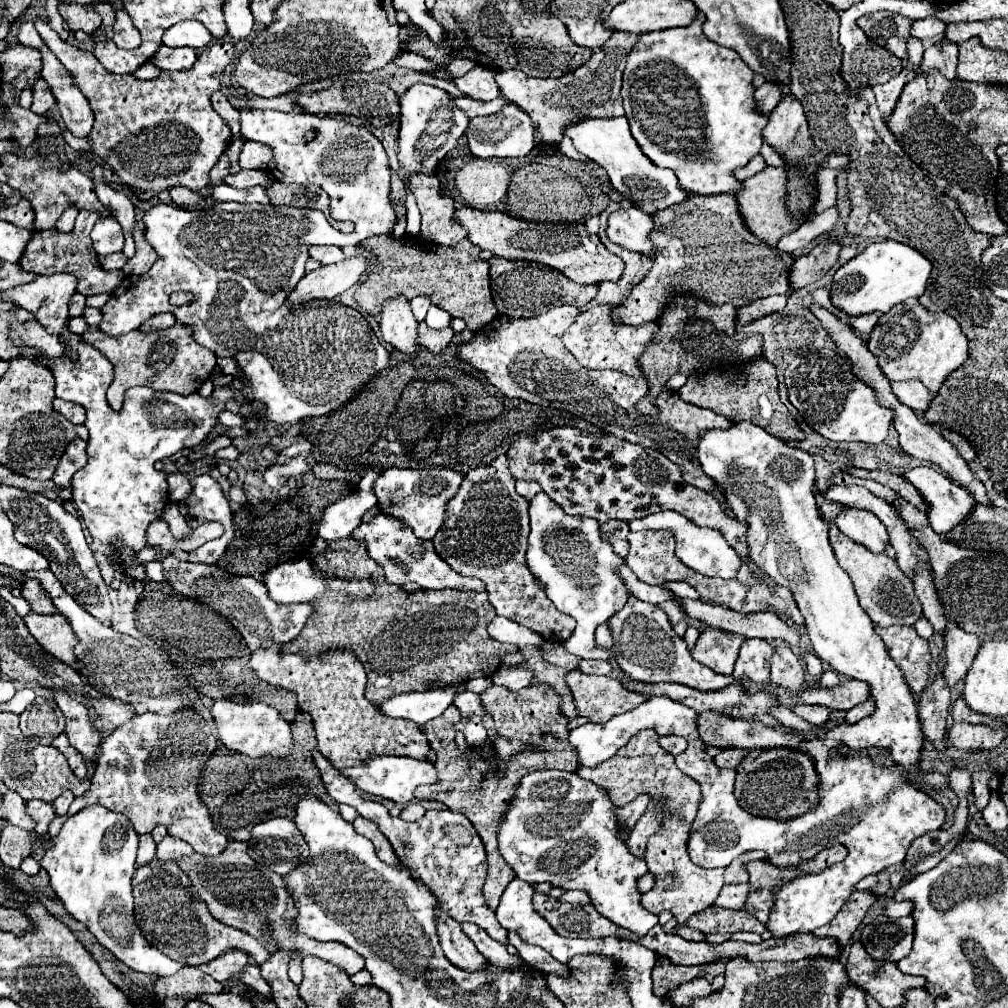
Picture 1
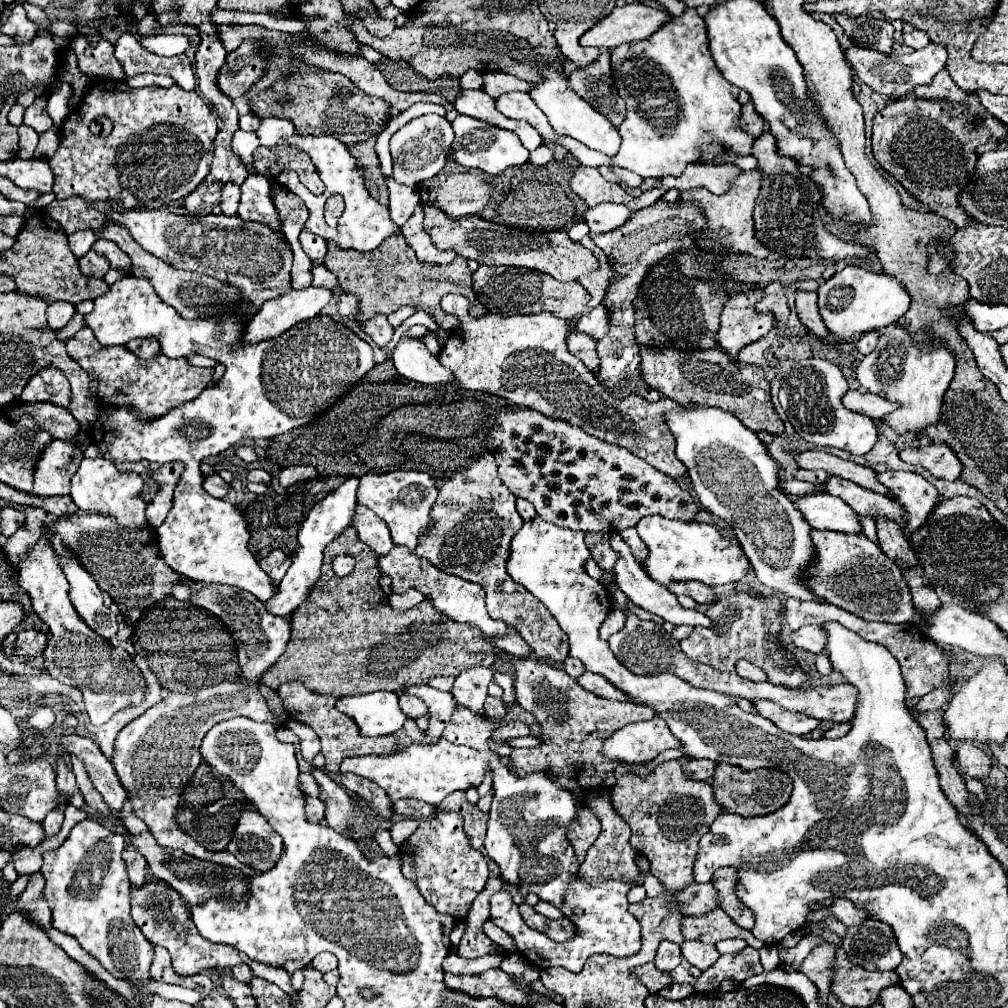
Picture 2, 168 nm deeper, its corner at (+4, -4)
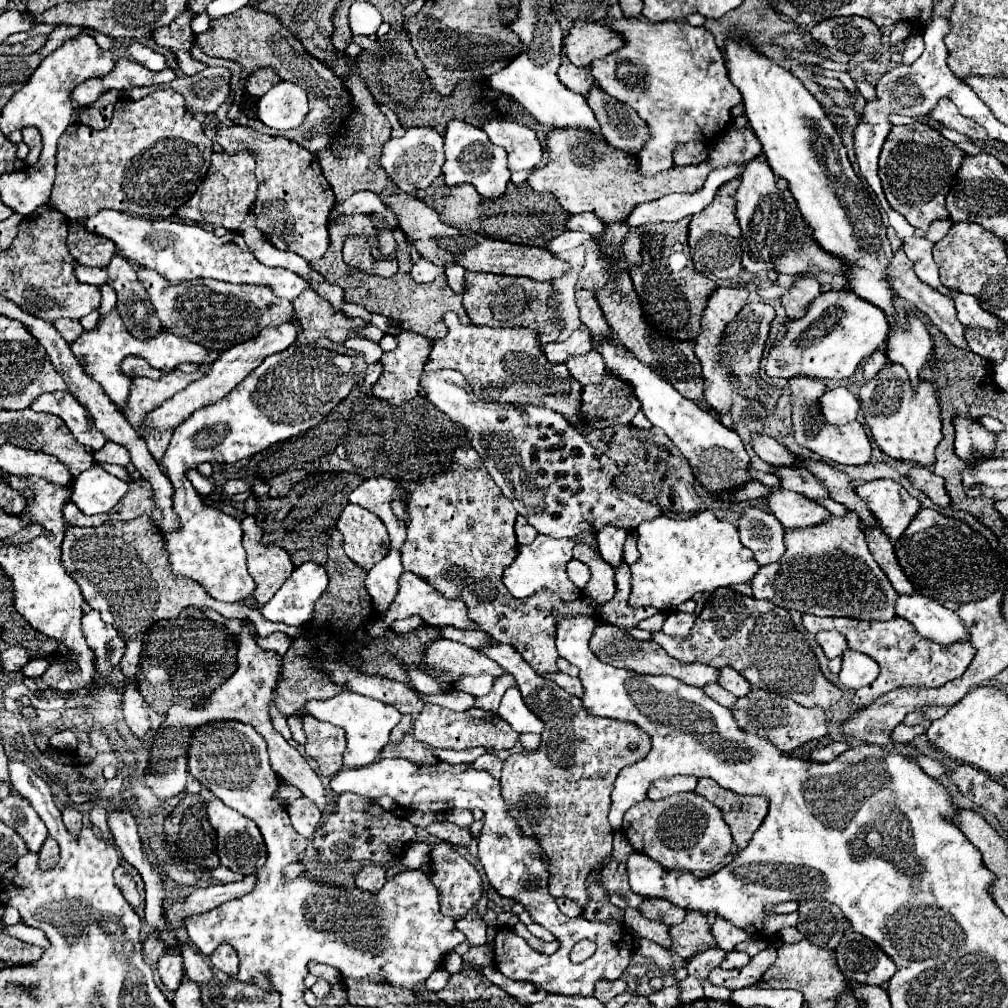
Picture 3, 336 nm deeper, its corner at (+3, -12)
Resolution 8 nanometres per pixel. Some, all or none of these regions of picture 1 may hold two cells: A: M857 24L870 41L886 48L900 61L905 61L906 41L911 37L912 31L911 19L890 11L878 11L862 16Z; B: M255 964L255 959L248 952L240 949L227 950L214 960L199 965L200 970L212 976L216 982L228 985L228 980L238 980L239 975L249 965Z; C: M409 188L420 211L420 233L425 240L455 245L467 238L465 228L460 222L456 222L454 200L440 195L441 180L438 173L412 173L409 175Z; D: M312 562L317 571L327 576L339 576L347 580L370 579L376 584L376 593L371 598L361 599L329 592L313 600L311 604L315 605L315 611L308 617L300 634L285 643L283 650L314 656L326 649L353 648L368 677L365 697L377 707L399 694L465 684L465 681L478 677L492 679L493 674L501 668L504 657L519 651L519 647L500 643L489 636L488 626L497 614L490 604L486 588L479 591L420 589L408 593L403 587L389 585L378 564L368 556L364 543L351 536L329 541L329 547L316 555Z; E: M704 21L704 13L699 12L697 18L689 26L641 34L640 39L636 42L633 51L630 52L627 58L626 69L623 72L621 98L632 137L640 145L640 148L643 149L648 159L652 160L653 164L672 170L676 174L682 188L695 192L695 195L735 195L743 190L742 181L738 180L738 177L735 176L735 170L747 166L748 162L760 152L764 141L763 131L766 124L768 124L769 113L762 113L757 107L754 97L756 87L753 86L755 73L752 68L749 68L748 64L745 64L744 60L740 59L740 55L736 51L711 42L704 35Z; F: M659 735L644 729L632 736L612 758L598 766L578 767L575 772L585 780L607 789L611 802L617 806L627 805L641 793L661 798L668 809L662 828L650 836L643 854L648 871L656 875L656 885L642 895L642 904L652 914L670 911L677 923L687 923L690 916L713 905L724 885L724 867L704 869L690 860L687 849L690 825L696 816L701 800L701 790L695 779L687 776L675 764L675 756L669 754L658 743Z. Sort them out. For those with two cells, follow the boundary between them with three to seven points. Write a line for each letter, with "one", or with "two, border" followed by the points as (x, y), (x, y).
A: one
B: one
C: one
D: one
E: one
F: one

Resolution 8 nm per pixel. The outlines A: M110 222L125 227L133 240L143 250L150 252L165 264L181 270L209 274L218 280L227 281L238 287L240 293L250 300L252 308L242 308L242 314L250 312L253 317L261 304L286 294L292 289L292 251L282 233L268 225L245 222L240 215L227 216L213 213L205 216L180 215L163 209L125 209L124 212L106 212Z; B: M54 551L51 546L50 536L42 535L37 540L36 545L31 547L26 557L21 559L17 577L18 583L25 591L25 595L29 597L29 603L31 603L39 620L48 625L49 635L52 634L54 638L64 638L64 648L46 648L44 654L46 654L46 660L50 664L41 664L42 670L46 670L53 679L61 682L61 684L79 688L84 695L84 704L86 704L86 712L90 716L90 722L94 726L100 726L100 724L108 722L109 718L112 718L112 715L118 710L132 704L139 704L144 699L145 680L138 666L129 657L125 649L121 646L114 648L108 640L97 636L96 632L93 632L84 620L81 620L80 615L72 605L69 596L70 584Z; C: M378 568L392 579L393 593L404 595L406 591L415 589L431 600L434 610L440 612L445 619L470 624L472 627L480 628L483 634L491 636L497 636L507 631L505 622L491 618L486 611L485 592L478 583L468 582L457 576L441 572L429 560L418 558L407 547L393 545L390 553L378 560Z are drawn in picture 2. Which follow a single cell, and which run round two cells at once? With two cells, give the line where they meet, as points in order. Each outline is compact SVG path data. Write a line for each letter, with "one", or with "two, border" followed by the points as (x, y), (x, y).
A: one
B: one
C: one

